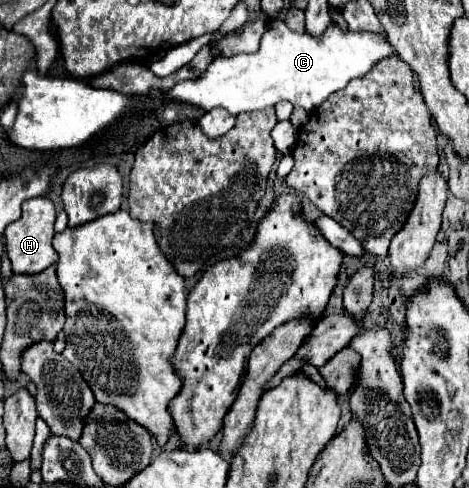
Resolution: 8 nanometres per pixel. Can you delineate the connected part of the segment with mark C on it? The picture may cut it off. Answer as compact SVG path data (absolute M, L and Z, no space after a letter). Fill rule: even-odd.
M274 19L268 25L256 53L218 57L200 77L180 81L172 89L162 91L160 101L186 103L202 109L204 113L220 107L232 117L274 107L278 101L290 101L294 107L302 107L312 113L328 99L328 95L346 87L350 79L362 77L362 73L370 71L374 63L390 55L394 55L390 43L374 33L352 33L342 31L338 25L330 25L324 35L312 37L310 33L300 35L290 31L284 21Z

